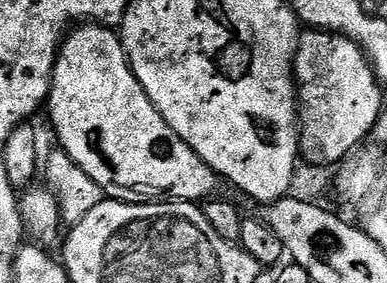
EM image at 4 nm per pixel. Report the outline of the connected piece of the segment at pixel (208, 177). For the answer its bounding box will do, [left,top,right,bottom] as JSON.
[48,24,219,204]

